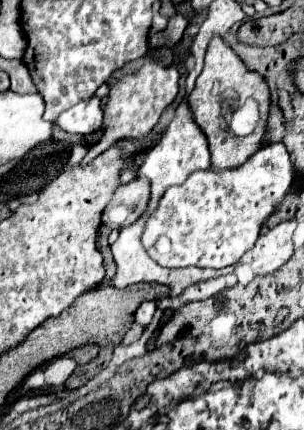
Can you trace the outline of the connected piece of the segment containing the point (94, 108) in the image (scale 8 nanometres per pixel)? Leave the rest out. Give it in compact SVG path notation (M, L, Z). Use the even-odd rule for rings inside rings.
M99 97L83 99L71 109L67 109L59 119L55 121L61 129L67 133L77 133L77 135L91 135L103 125L103 107Z

